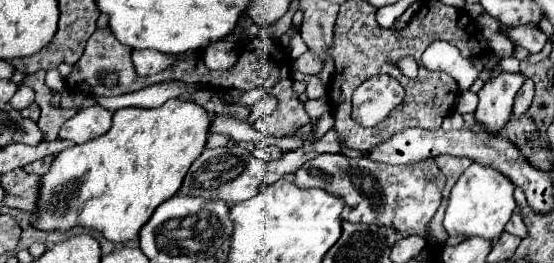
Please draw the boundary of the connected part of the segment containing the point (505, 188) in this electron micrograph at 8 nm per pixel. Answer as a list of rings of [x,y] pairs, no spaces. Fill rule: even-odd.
[[[472,163],[462,177],[458,179],[458,185],[454,185],[452,193],[450,193],[450,203],[446,209],[446,217],[444,217],[444,229],[448,231],[450,237],[484,237],[488,241],[496,241],[500,237],[500,233],[504,231],[504,225],[508,223],[516,201],[514,201],[514,185],[508,177],[504,177],[502,173],[490,169],[490,167],[482,167],[478,163]]]

